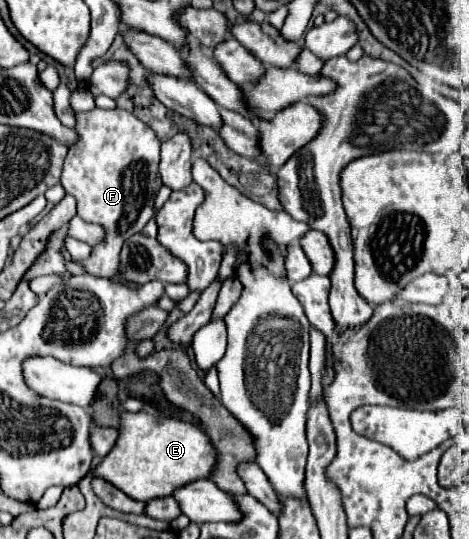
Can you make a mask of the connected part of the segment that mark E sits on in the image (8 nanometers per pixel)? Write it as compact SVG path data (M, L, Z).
M143 409L139 413L121 411L121 429L117 429L117 431L119 431L119 435L117 435L113 449L91 471L93 471L93 477L99 477L99 479L111 483L113 487L117 487L119 491L123 491L125 495L129 495L135 501L147 503L157 497L167 497L173 493L173 489L177 489L185 483L191 483L195 479L207 479L213 471L215 451L209 443L209 437L205 435L205 431L201 431L201 427L195 427L195 425L179 421L179 419L163 417L151 409Z

